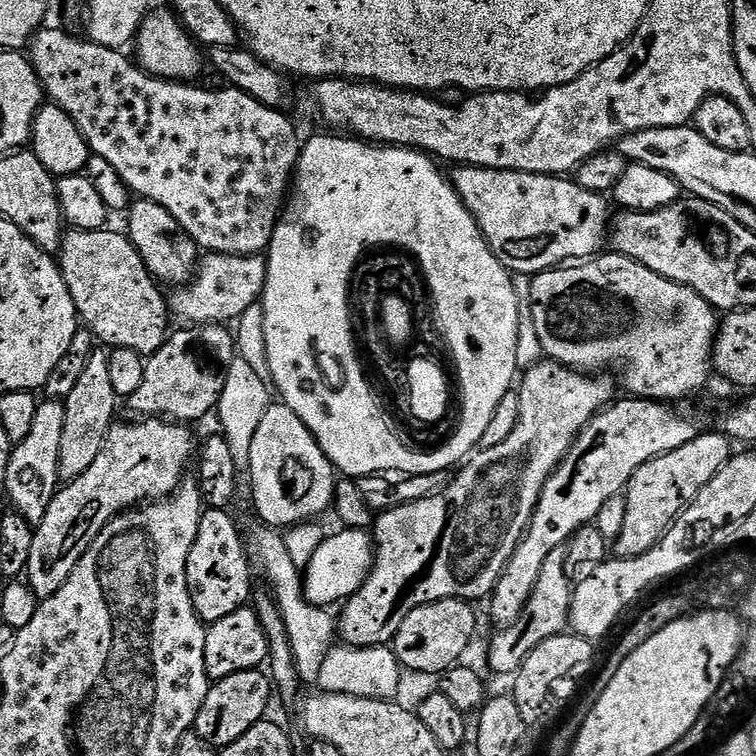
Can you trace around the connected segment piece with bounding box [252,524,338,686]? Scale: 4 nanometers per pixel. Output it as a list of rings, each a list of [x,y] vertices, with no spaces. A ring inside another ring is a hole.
[[[257,524],[252,530],[254,542],[254,554],[260,560],[264,568],[264,574],[270,584],[269,589],[273,599],[279,606],[282,614],[283,624],[286,626],[287,636],[291,640],[291,650],[295,654],[295,664],[299,678],[303,685],[315,685],[320,676],[320,671],[336,642],[338,626],[331,611],[321,605],[312,604],[305,598],[303,573],[298,568],[289,551],[286,548],[283,535],[273,527]]]

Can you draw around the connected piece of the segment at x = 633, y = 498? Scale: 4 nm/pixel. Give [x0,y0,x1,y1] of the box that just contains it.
[614,431,734,557]

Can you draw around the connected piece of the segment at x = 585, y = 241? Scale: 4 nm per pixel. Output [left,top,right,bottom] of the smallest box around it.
[450,164,610,277]

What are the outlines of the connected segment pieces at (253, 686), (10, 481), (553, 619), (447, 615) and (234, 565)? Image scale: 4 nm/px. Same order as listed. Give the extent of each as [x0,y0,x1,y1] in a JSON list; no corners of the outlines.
[[194,668,274,750],[3,399,66,525],[488,547,574,677],[390,600,476,677],[186,508,254,626]]

